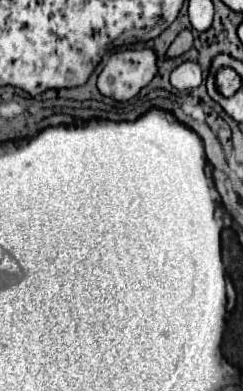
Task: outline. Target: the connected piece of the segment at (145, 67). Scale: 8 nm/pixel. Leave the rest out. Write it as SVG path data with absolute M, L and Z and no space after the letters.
M152 48L116 52L98 76L98 90L102 96L126 102L148 86L156 74L158 56Z

